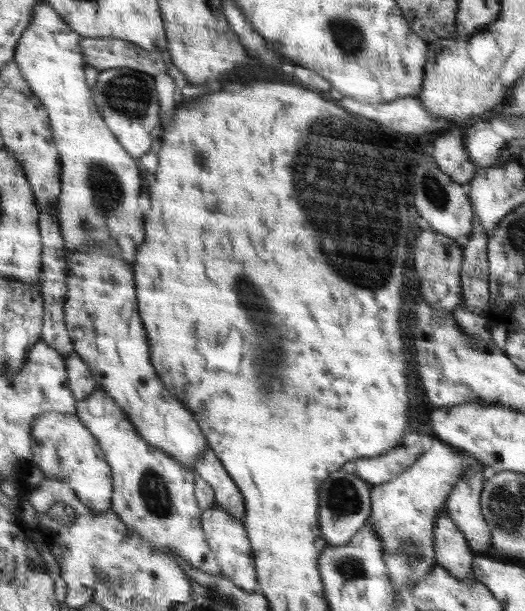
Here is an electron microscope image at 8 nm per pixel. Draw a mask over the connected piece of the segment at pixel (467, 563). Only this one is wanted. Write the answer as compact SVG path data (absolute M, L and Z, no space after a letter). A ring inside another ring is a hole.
M445 511L439 515L435 526L434 552L437 554L437 564L448 569L455 576L474 578L474 555L465 534L455 524L454 519Z

